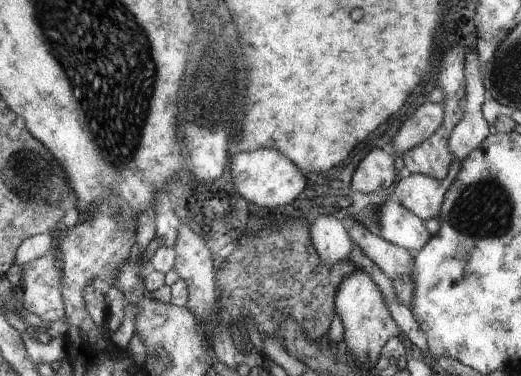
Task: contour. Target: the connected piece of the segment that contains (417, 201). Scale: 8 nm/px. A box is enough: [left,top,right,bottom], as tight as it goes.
[394,159,461,221]

